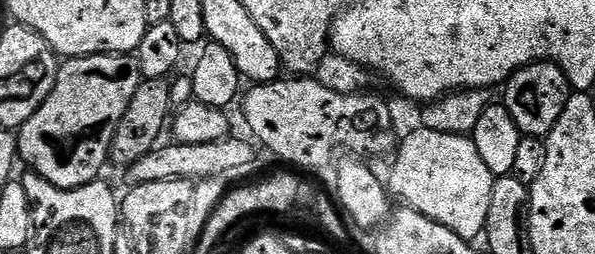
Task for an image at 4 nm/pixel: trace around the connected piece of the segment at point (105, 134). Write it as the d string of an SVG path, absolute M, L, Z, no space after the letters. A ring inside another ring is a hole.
M94 53L91 57L73 57L64 60L59 67L57 75L57 83L53 83L53 91L49 91L49 95L45 99L45 103L41 103L41 107L37 107L37 111L26 121L24 125L20 125L17 130L17 157L20 162L27 164L26 168L32 173L41 175L49 183L53 183L59 189L76 189L82 185L88 185L90 181L96 180L100 176L99 173L103 169L103 164L108 164L111 155L111 144L113 143L113 135L117 131L117 127L121 123L121 119L125 115L125 111L129 107L129 103L137 96L141 88L141 74L139 71L139 62L134 56L124 55L121 53Z

